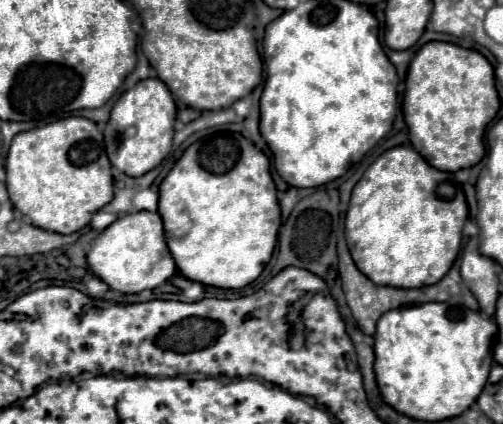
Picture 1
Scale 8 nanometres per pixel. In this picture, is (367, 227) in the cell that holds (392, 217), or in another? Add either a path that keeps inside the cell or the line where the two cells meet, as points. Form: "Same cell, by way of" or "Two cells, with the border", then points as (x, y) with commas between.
Same cell, by way of (378, 233)

